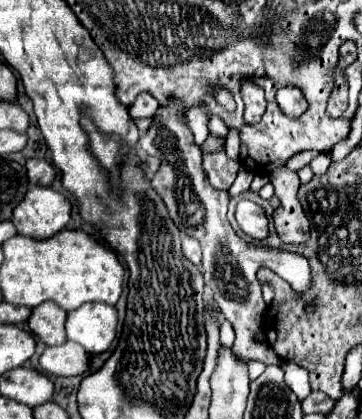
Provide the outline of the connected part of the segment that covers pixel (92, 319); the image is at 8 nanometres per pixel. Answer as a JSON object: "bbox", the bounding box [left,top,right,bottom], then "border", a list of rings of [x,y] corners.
{"bbox":[67,304,117,352],"border":[[[83,304],[67,314],[67,338],[85,348],[85,352],[105,352],[117,334],[117,310],[107,304]]]}

